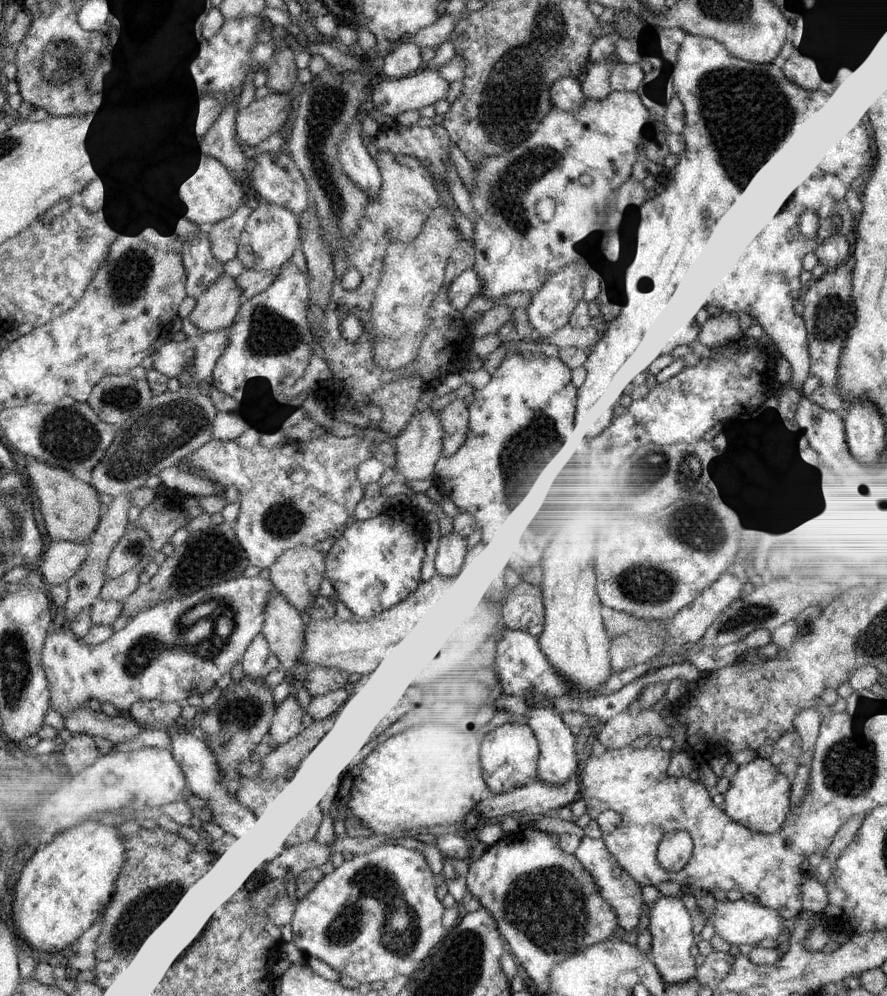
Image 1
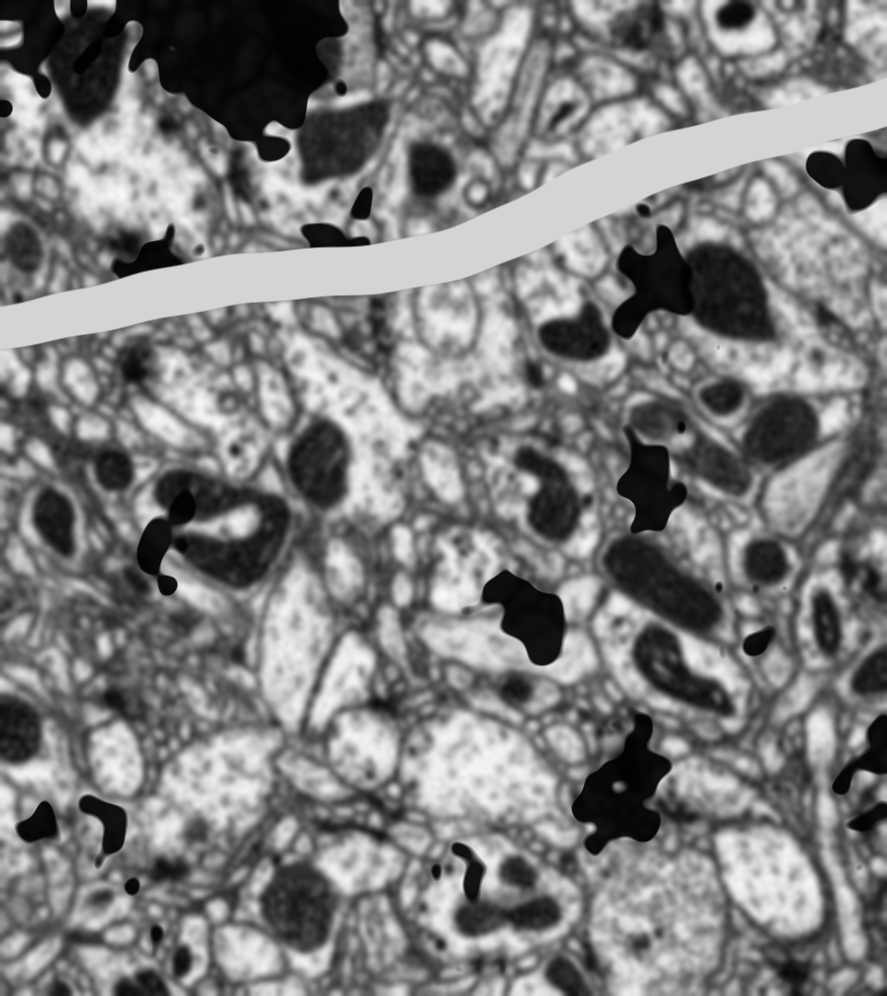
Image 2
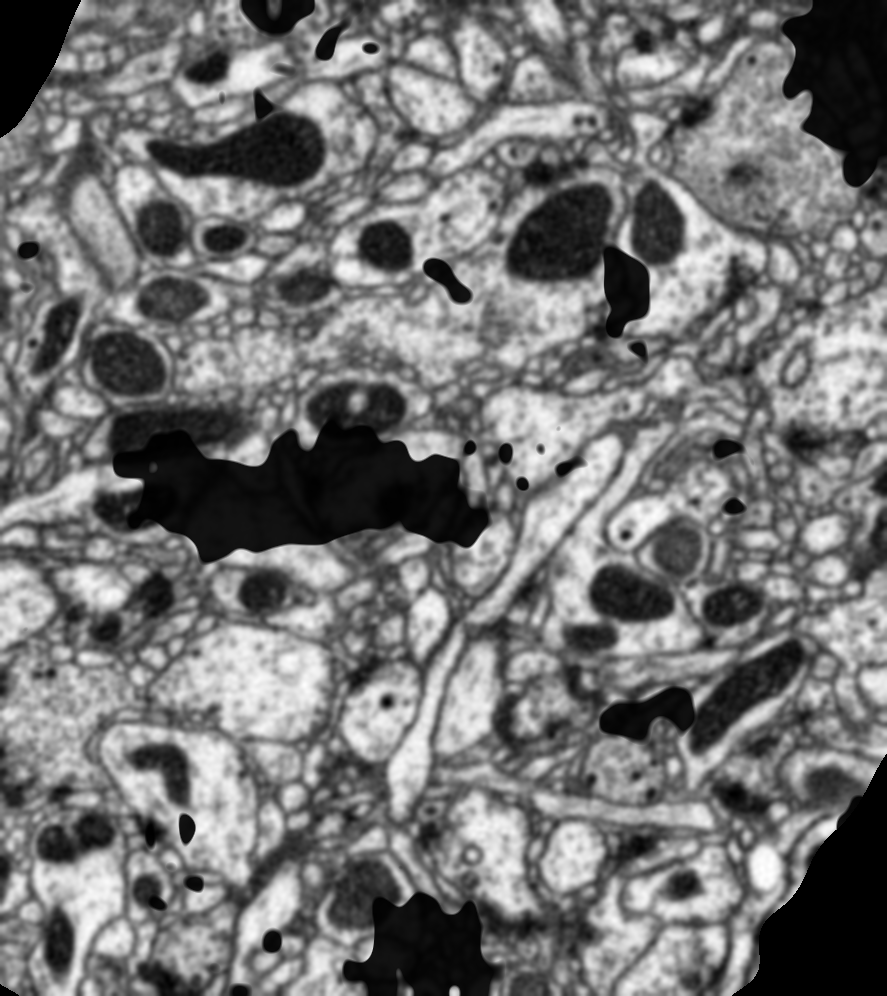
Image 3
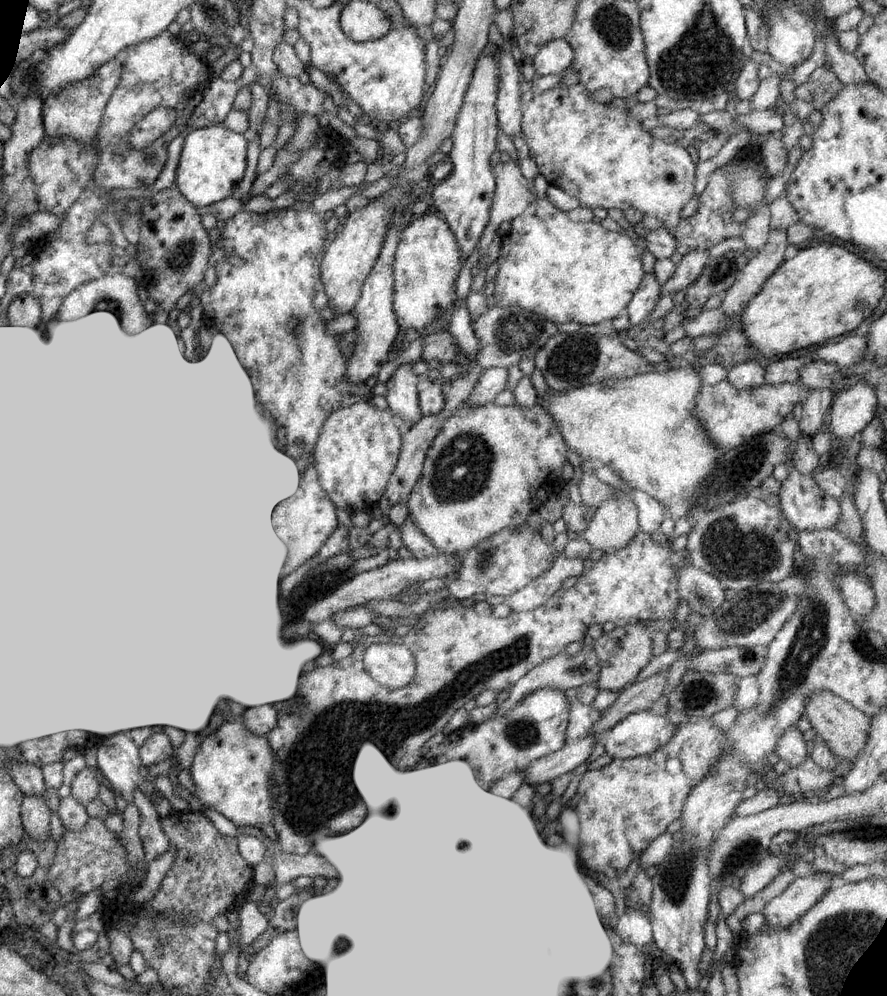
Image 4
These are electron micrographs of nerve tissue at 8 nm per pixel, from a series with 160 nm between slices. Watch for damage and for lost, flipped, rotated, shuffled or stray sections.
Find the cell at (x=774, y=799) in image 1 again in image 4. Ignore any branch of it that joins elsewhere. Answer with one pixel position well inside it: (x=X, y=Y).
(x=210, y=167)

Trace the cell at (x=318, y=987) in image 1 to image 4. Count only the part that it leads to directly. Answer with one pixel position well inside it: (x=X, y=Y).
(x=694, y=24)

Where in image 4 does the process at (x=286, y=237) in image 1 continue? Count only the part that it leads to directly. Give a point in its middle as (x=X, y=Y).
(x=552, y=765)

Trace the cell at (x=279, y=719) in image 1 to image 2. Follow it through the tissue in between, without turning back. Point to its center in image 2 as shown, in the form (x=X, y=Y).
(x=566, y=741)

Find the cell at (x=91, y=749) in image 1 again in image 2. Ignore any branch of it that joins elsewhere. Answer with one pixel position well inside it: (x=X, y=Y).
(x=767, y=748)

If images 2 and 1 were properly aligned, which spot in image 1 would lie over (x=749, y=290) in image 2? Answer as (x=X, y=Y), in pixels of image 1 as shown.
(x=90, y=295)

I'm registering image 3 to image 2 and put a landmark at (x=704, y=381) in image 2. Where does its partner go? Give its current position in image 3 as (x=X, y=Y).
(x=258, y=235)

